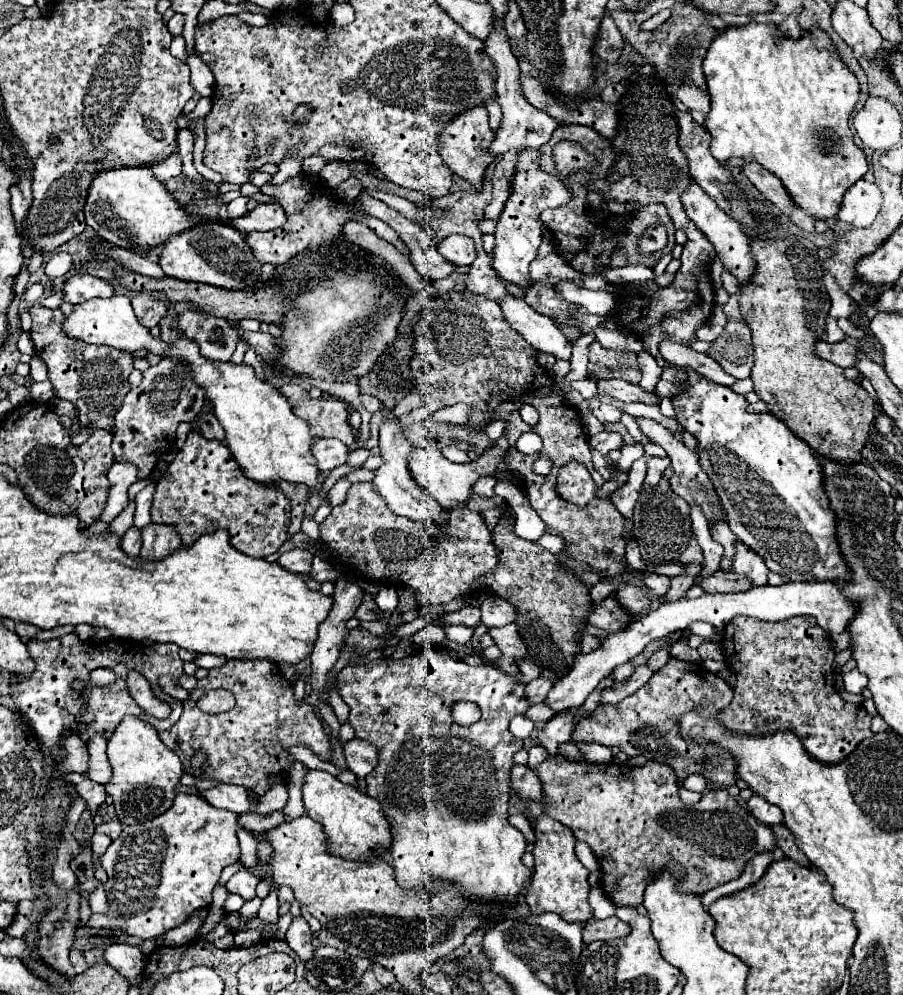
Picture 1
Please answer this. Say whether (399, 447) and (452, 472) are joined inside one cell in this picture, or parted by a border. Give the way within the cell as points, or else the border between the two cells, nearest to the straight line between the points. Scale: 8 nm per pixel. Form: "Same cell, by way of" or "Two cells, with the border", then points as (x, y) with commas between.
Two cells, with the border (415, 448), (408, 457), (409, 472), (412, 474), (413, 480), (425, 492), (428, 492), (429, 496), (434, 497), (448, 512)

